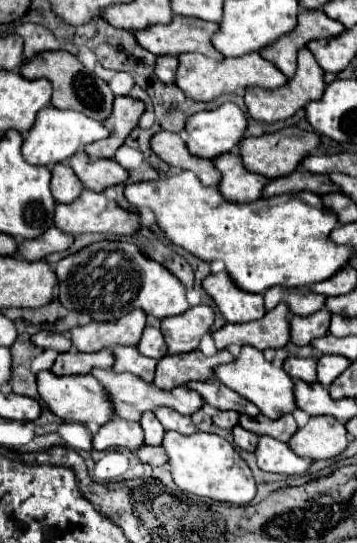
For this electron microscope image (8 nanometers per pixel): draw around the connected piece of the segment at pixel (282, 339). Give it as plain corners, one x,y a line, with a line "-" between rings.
280,303
268,311
262,319
252,323
226,323
222,329
212,333
216,349
226,349
228,345
252,345
260,351
278,349
290,341
290,309

